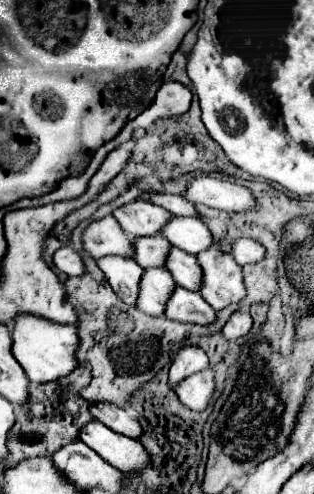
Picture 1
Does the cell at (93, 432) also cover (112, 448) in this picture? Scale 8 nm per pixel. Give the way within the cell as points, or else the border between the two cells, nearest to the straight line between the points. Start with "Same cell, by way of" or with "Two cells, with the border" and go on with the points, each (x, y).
Same cell, by way of (105, 437)

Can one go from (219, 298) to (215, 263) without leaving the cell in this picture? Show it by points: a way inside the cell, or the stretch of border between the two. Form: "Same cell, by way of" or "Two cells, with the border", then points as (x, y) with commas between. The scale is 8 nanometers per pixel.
Same cell, by way of (214, 297)

